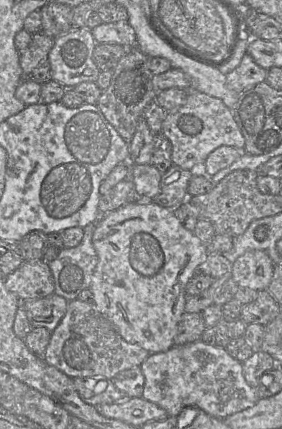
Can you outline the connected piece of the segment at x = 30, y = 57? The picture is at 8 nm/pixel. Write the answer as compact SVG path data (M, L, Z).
M41 30L32 35L28 47L19 53L23 80L32 80L41 85L51 80L48 54L54 41L55 38Z

